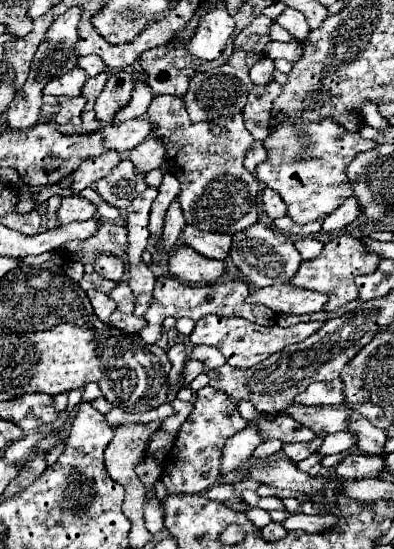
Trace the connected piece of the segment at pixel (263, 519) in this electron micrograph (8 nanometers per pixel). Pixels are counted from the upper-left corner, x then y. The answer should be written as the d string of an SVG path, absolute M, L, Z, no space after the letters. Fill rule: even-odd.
M247 506L247 508L245 508L245 514L247 514L247 518L249 518L257 528L263 528L263 526L267 526L267 524L271 522L269 512L265 512L265 510L261 510L261 508L251 508L251 506Z

